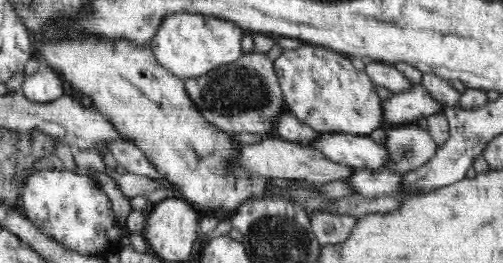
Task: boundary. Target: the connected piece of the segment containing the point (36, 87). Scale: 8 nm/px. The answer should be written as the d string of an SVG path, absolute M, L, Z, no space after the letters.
M41 63L33 75L27 75L19 90L29 101L36 103L50 103L56 101L68 92L65 82L56 72Z

